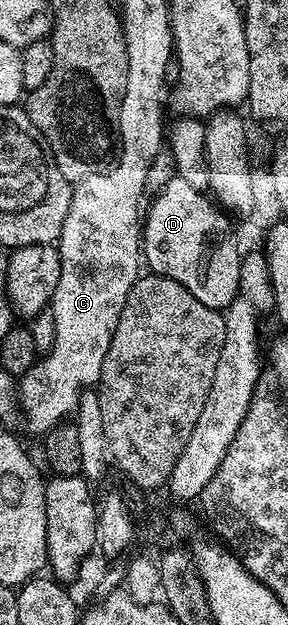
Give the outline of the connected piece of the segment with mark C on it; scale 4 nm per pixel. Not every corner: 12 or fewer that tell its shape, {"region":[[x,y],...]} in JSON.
{"region":[[128,56],[122,149],[78,181],[51,351],[17,380],[46,434],[100,383],[141,275],[163,56]]}

